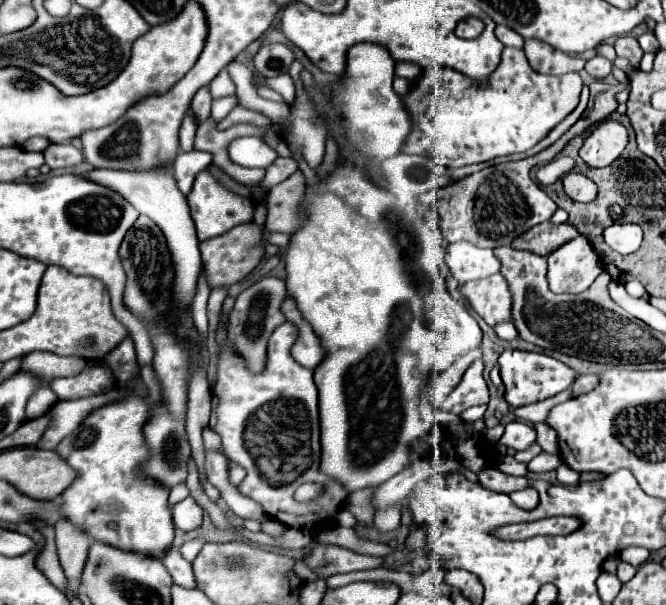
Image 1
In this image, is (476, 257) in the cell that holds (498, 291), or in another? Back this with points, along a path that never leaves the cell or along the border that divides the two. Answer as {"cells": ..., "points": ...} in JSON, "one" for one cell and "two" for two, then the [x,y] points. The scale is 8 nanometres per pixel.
{"cells":"two","points":[[461,284],[469,283],[470,281],[480,280],[483,278],[488,278],[489,276],[494,276],[495,274],[500,273]]}

